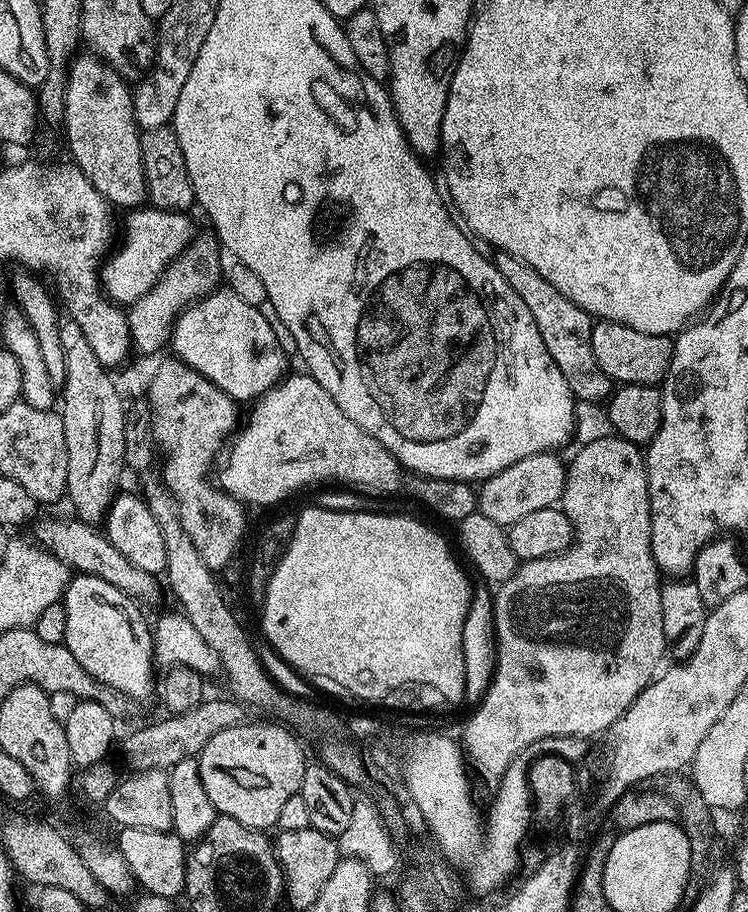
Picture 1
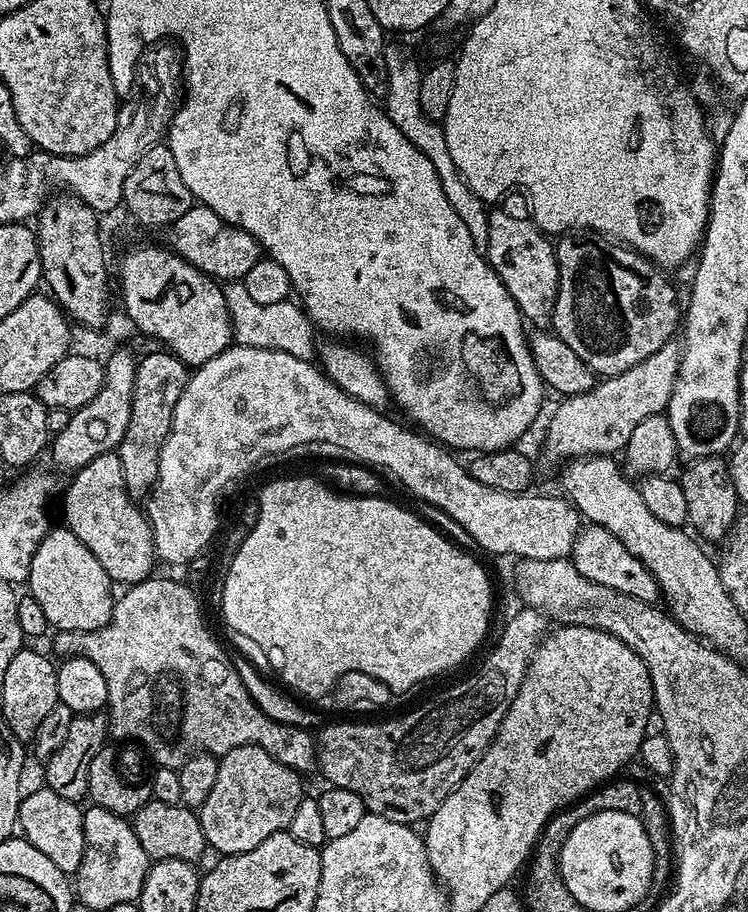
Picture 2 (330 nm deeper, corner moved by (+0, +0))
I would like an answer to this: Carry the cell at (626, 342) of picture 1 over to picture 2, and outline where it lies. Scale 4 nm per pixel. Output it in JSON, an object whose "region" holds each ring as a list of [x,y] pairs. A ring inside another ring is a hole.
{"region":[[[569,230],[555,241],[554,247],[558,262],[558,294],[550,328],[593,372],[604,378],[617,376],[650,358],[650,354],[673,339],[675,332],[677,335],[682,324],[681,301],[680,304],[676,301],[676,292],[664,277],[667,275],[643,254],[591,230]]]}

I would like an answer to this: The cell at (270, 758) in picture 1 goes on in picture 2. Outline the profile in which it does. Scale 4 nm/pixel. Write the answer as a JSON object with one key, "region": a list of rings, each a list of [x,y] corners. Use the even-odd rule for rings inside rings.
{"region":[[[247,744],[228,751],[219,757],[218,778],[210,789],[206,802],[198,810],[200,825],[204,831],[204,839],[209,849],[217,848],[217,853],[226,856],[237,856],[246,850],[254,850],[258,842],[266,842],[270,834],[283,832],[287,829],[290,818],[294,818],[294,810],[298,810],[298,802],[305,799],[306,792],[300,785],[301,773],[287,768],[278,758],[266,754],[262,746]]]}

